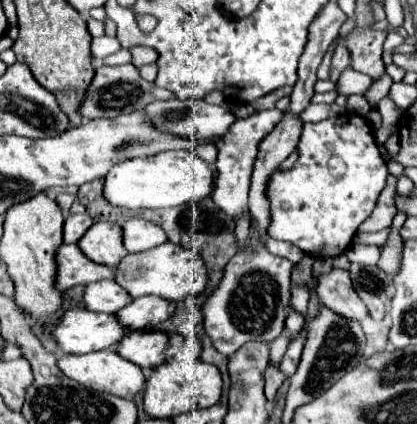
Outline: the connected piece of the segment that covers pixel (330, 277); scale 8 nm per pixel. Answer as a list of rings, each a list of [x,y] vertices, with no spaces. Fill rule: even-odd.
[[[334,268],[330,274],[318,278],[316,294],[326,308],[348,320],[360,322],[368,316],[368,308],[364,306],[364,302],[360,302],[358,294],[352,288],[350,276],[344,270]]]

